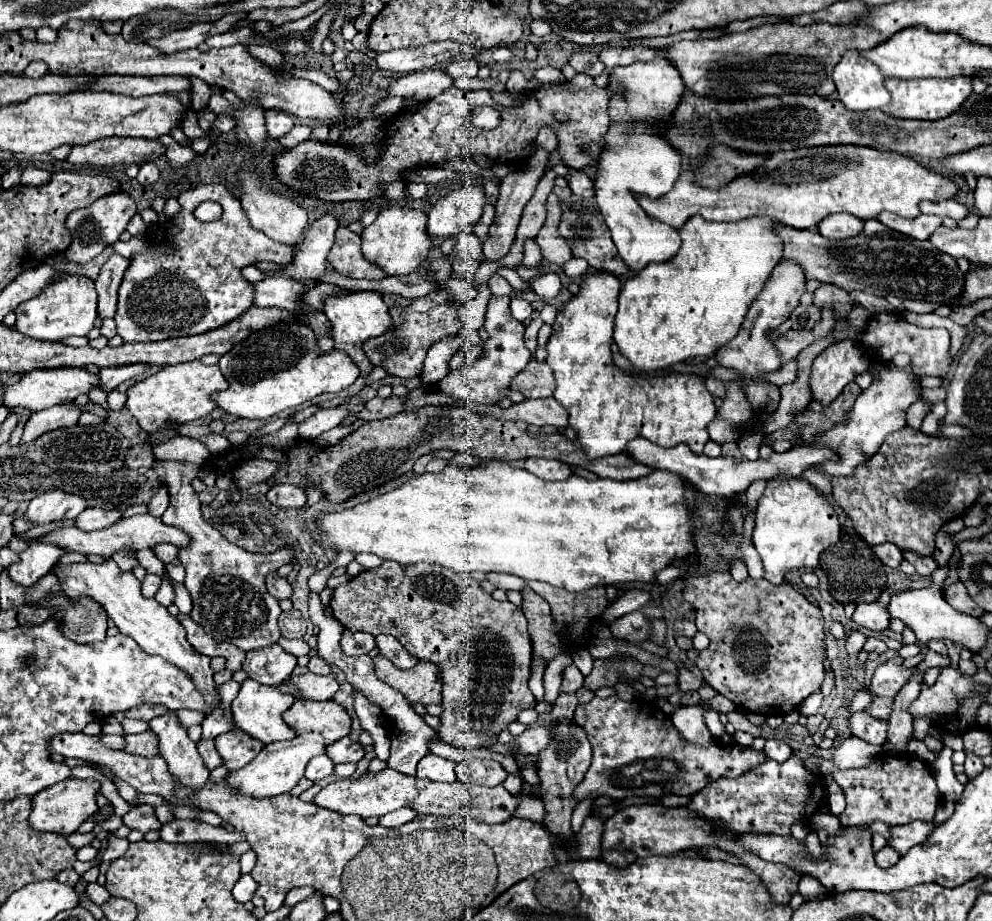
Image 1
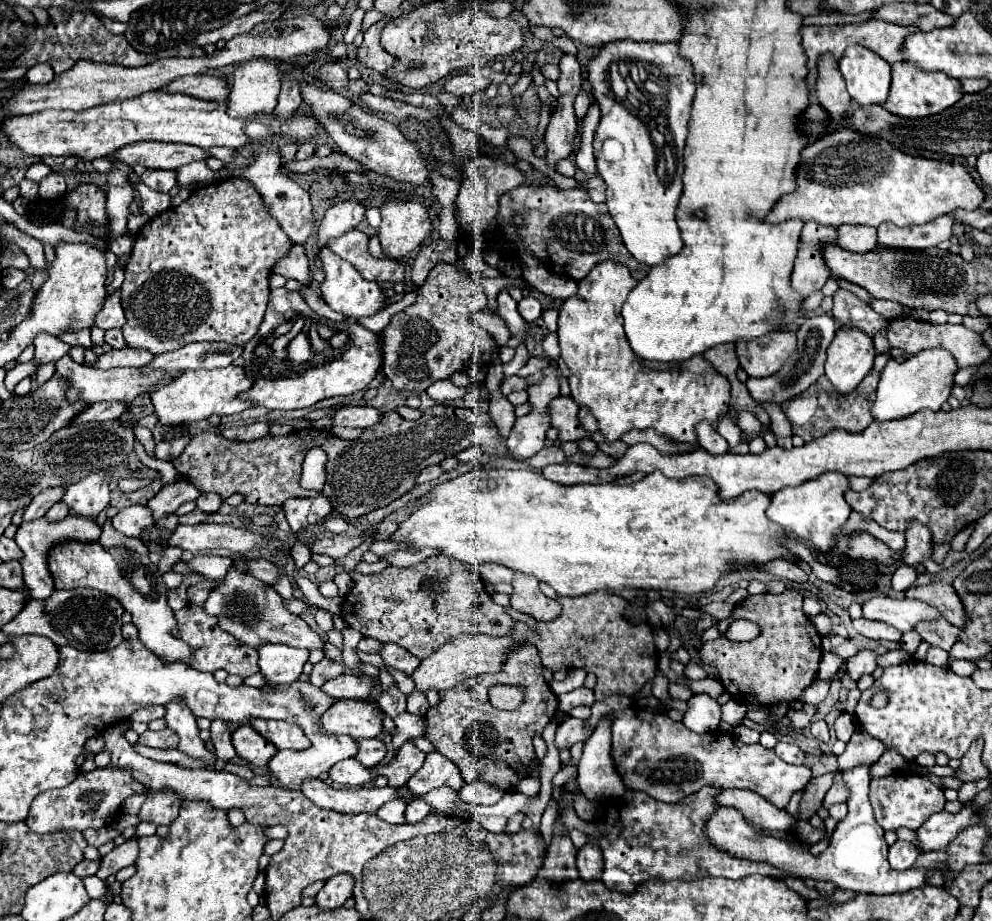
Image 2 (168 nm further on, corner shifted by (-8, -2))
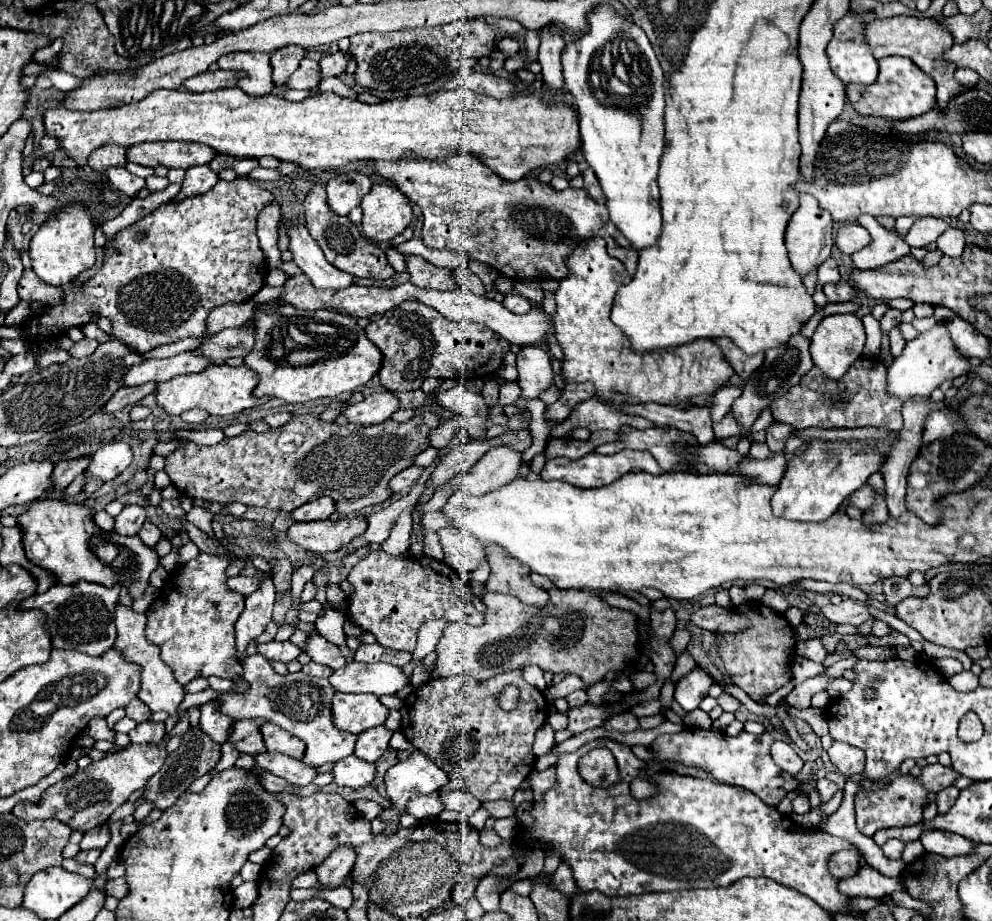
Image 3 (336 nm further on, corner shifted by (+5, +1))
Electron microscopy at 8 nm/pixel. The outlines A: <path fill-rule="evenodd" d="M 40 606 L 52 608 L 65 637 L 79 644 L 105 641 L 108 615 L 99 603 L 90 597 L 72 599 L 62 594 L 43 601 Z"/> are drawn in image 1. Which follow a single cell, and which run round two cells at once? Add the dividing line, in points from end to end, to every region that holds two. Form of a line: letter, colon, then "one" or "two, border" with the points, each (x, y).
A: one

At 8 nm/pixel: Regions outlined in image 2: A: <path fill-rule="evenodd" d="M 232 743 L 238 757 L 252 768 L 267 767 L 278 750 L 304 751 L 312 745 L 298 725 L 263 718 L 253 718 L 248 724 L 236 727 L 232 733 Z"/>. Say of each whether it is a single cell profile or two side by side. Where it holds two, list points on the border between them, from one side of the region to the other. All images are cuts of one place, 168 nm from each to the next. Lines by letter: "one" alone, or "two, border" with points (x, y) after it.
A: two, border (247, 724), (250, 724), (278, 749)

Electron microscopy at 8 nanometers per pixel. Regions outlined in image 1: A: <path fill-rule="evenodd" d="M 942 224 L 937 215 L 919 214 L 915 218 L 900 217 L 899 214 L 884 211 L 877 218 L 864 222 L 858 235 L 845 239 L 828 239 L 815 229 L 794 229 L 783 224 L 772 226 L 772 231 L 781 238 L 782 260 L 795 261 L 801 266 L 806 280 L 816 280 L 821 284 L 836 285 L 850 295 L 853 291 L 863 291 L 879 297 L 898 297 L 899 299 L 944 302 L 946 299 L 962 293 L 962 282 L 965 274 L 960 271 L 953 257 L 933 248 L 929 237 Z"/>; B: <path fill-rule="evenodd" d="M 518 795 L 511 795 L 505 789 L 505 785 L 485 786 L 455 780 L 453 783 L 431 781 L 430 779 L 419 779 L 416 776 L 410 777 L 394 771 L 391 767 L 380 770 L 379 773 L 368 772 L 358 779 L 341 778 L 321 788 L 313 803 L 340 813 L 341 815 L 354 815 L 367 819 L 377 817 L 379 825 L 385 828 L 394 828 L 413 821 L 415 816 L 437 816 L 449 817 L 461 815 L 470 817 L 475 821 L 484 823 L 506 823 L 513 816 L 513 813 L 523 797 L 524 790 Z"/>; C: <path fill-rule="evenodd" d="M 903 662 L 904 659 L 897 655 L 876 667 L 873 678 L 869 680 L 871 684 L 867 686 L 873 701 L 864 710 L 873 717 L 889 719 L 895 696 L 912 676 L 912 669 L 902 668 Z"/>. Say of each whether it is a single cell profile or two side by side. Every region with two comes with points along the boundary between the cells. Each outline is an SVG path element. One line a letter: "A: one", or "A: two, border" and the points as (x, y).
A: two, border (875, 218), (892, 230), (898, 230), (908, 236), (927, 240)
B: two, border (417, 813), (411, 808), (401, 807), (387, 812), (378, 818)
C: one

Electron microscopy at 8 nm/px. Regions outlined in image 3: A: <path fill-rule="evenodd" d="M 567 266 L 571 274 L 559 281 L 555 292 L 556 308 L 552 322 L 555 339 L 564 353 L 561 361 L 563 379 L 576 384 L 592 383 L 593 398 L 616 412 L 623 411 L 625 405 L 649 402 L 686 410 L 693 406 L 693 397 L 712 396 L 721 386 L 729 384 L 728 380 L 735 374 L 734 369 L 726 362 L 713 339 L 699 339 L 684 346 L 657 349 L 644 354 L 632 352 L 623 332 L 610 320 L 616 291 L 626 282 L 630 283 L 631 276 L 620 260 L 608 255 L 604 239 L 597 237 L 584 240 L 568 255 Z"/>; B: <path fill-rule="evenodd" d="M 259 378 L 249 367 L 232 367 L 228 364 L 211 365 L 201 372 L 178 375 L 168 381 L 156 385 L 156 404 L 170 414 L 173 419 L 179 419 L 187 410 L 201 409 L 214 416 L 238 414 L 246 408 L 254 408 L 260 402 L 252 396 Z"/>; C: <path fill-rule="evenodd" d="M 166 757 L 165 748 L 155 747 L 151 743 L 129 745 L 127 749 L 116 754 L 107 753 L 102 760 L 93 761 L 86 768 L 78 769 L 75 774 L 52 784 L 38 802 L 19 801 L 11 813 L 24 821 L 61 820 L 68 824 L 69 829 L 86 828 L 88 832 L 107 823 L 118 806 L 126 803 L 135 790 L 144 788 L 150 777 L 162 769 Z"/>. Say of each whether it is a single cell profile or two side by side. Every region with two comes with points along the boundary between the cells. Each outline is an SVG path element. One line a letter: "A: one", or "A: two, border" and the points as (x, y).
A: one
B: one
C: one

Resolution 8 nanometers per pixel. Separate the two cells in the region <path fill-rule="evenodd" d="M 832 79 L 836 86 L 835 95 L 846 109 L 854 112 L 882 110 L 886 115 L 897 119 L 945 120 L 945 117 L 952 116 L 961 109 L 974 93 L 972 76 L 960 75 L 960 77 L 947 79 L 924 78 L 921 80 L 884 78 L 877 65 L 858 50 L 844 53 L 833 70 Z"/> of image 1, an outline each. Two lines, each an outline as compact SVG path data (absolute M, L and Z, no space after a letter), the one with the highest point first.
M858 50L844 53L833 70L832 79L836 86L835 95L851 111L883 110L891 102L883 74Z
M972 76L953 77L947 79L924 78L921 80L901 80L896 78L884 78L885 88L891 93L891 102L882 111L897 119L945 120L961 109L965 102L974 93Z

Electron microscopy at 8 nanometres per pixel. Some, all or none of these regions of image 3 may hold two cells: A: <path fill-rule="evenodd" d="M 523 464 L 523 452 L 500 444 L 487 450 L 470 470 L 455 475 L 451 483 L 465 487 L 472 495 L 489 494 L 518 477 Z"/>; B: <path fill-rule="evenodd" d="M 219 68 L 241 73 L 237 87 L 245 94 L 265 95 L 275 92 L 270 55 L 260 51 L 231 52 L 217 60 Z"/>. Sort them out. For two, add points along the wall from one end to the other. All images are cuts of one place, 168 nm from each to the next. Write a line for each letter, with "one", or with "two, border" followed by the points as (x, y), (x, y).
A: one
B: one

